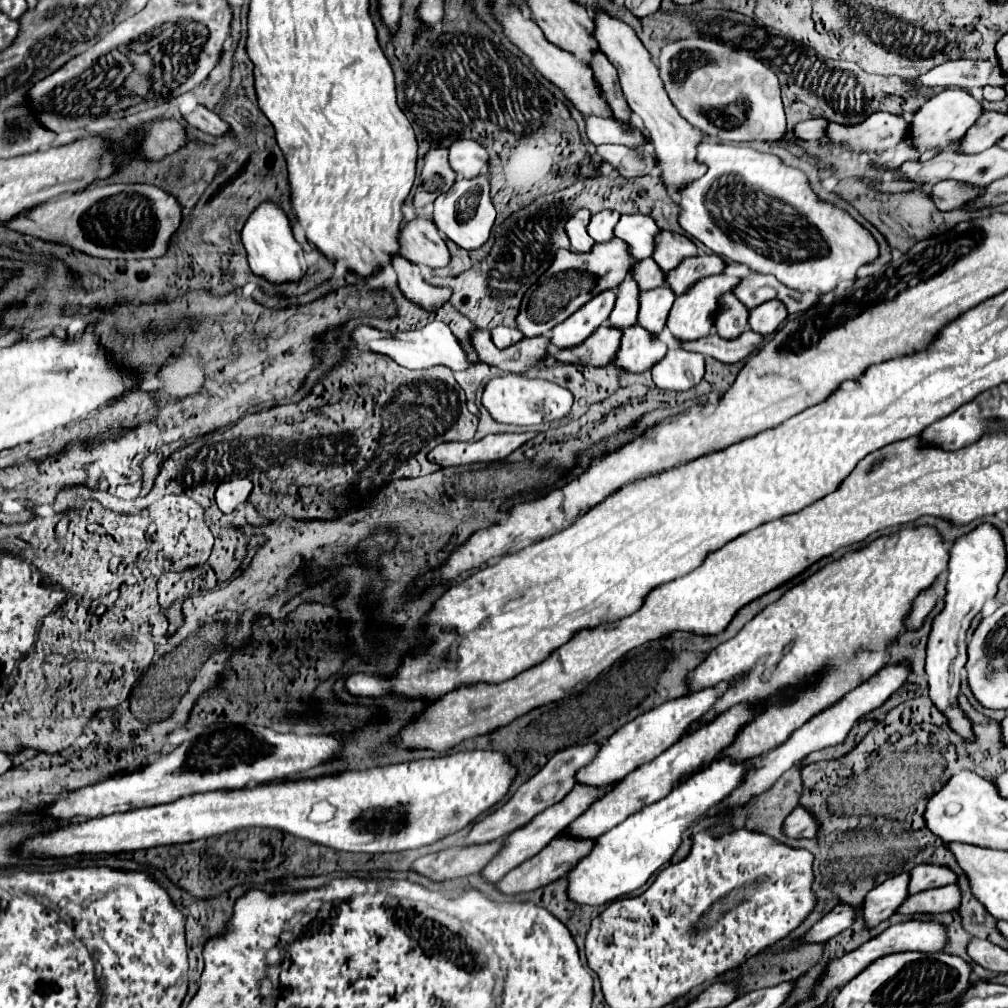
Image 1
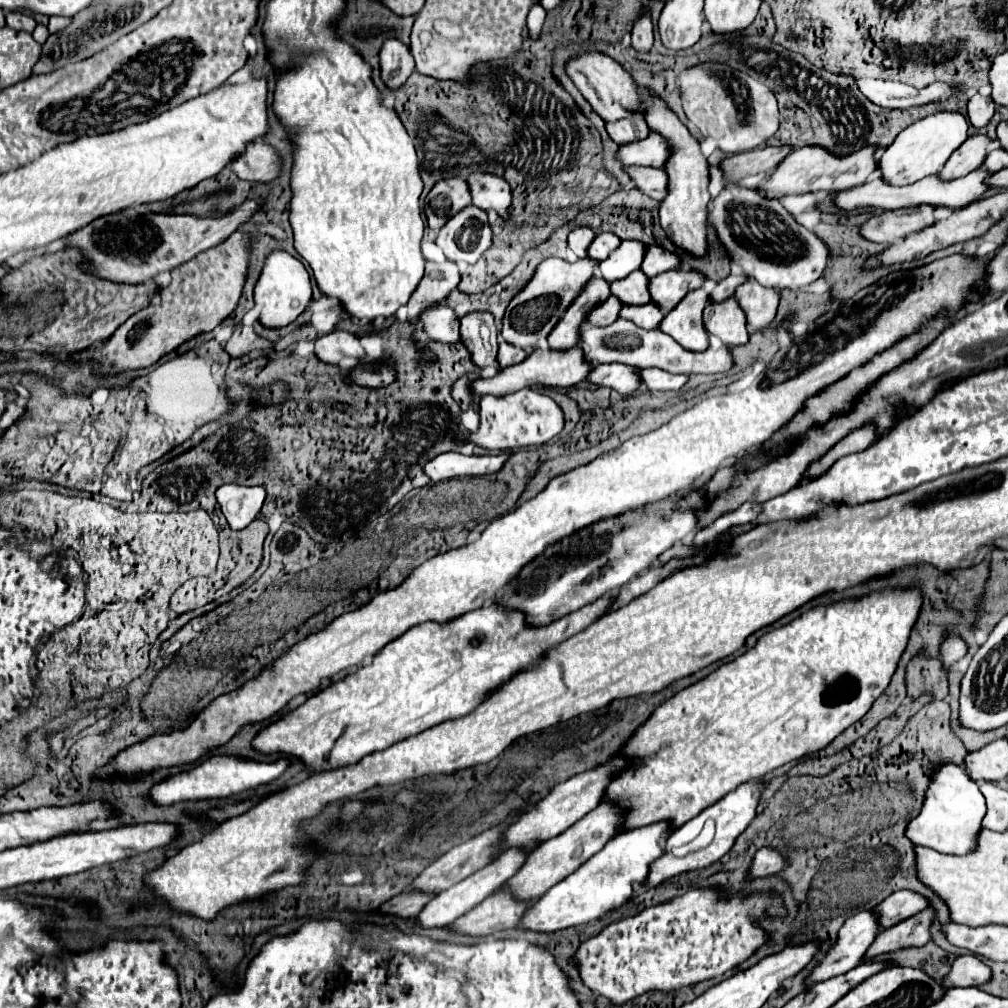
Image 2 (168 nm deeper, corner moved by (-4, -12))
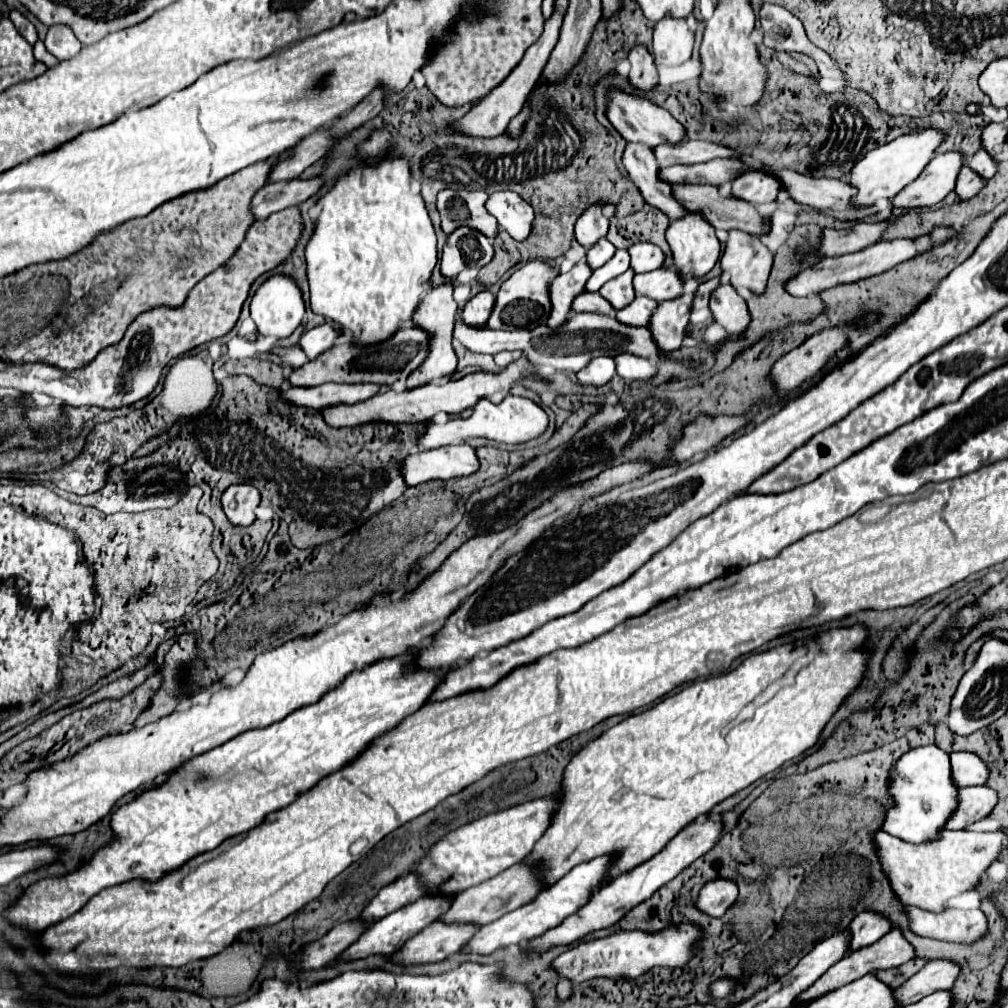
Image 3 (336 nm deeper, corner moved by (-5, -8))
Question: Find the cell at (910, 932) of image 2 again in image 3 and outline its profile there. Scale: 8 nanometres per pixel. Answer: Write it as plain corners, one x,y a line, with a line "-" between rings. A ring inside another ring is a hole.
899,928
891,930
889,934
885,934
881,940
877,940
875,944
867,946
867,948
859,948
851,954
847,954
847,958
843,958
843,962
837,962
835,966
831,966
831,970
827,970
827,974
823,974
823,978
819,978
819,982
815,982
815,986
811,986
811,990
807,990
807,994
801,994
795,1002
803,1002
803,1000
813,1000
813,998
819,998
835,988
841,988
869,972
877,972
881,968
893,968
893,966
901,966
905,964
907,960
911,960
915,956
915,948
913,944
903,936
903,932

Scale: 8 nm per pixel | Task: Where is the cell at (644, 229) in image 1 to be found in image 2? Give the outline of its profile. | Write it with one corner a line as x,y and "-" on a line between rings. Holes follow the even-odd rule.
624,240
606,262
600,264
600,272
602,278
606,282
614,282
620,278
626,278
630,272
638,270
644,258
646,246
638,240

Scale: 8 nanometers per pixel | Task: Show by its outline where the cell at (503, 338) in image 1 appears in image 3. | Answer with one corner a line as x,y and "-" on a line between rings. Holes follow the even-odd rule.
513,350
513,352
499,352
499,354
495,354
495,364
497,366
501,366
501,368
505,368
505,366
509,366
513,360
517,360
517,358
521,358
523,356
523,352
519,352
519,350

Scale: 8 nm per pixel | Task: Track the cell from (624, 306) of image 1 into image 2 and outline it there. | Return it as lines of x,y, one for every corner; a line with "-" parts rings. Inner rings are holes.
610,296
606,302
602,302
602,306
596,306
594,310
590,310
590,314
586,316
586,322
592,326
608,326
618,318
620,308
622,308
622,302
616,296

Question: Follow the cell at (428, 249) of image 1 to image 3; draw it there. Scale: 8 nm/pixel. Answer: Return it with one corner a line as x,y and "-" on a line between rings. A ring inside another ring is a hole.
445,280
443,284
435,286
427,296
421,298
419,306
413,312
413,324
423,330
425,334
429,334
429,354
425,358
425,362
413,370
407,378
407,388
415,388
415,386
423,386
431,380
443,378
443,376
451,376
457,368
457,356
451,348
451,328
455,322
455,312
457,312
457,304
453,300
453,284
449,280

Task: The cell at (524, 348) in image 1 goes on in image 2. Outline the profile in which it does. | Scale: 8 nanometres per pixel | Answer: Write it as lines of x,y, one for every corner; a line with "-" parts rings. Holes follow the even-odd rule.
466,314
460,318
460,334
464,346
470,350
476,366
498,366
496,362
496,334
490,332
494,326
492,314

